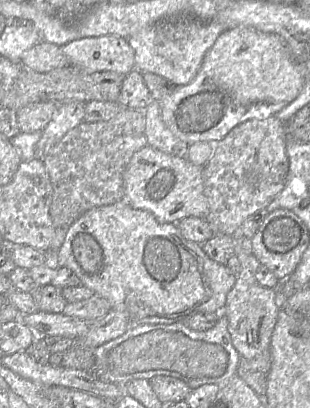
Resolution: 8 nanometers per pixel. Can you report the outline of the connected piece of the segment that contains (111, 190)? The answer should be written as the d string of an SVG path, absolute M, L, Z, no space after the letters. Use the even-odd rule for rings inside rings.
M123 108L115 117L102 122L82 122L68 131L43 157L43 162L53 188L50 216L54 228L54 237L46 252L48 256L56 254L61 248L70 226L88 210L115 204L125 200L124 172L133 155L147 145L146 122L142 110Z

